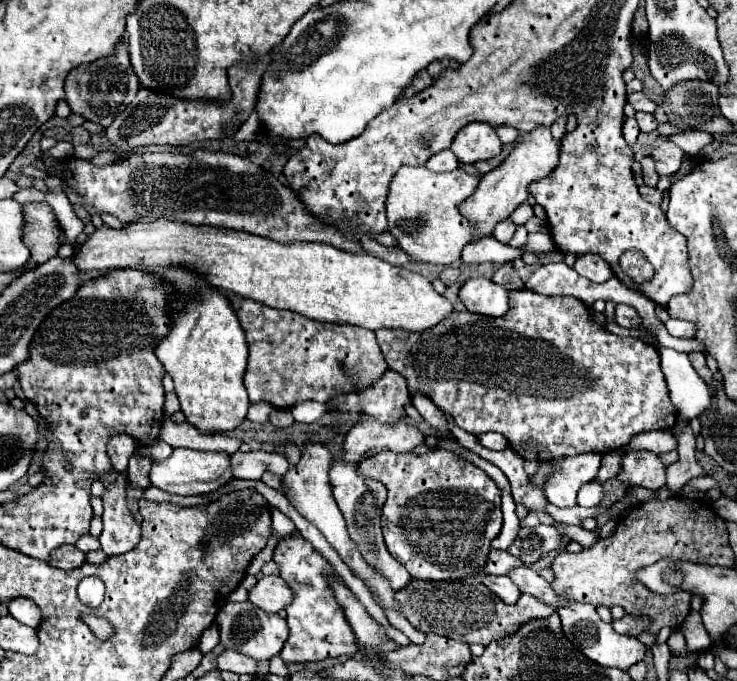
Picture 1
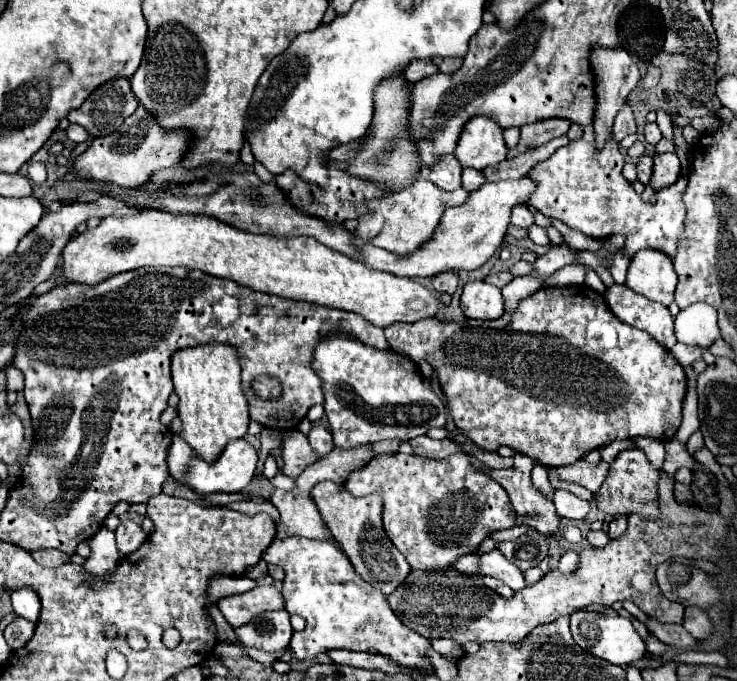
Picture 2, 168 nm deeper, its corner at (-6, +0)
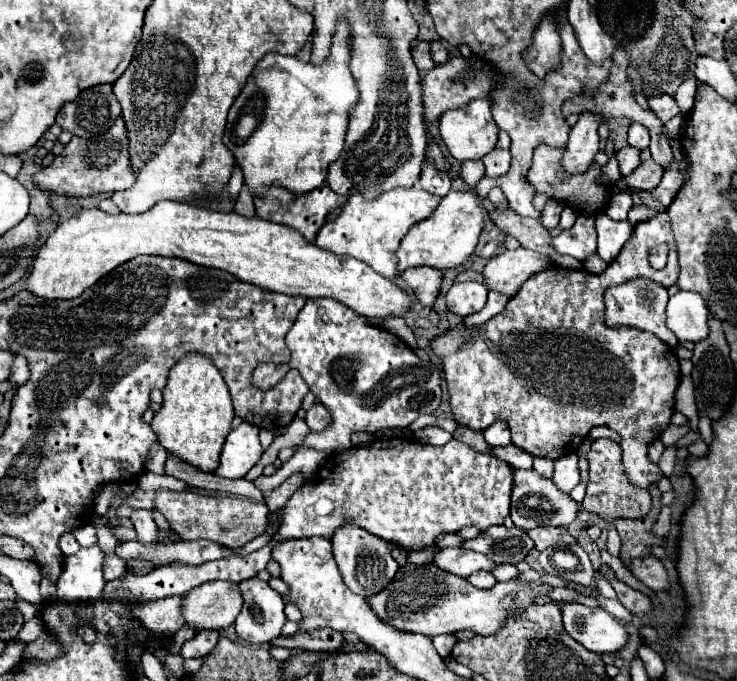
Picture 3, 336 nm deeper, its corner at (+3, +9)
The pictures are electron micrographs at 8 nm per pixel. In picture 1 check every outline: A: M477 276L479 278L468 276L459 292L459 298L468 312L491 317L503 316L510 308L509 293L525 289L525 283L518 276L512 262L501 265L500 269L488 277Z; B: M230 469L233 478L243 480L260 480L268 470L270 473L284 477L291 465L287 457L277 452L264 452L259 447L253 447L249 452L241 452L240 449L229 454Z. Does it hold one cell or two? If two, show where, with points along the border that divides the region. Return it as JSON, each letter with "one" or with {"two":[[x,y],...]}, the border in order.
{"A":{"two":[[489,277],[500,284],[510,291]]},"B":"one"}

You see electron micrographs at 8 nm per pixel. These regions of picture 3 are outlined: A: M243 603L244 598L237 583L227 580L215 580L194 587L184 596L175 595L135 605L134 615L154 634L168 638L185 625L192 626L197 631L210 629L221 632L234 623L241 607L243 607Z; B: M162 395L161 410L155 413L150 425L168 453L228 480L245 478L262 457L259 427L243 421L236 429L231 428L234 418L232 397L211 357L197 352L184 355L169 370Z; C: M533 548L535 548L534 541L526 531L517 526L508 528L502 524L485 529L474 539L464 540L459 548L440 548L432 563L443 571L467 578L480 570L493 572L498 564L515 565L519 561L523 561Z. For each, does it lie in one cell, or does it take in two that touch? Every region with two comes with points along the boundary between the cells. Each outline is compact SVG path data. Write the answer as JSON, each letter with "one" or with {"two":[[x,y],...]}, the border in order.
{"A":{"two":[[183,596],[182,604],[184,609],[182,617],[186,624]]},"B":{"two":[[232,429],[224,438],[218,464],[214,471]]},"C":{"two":[[461,546],[483,552],[498,563]]}}

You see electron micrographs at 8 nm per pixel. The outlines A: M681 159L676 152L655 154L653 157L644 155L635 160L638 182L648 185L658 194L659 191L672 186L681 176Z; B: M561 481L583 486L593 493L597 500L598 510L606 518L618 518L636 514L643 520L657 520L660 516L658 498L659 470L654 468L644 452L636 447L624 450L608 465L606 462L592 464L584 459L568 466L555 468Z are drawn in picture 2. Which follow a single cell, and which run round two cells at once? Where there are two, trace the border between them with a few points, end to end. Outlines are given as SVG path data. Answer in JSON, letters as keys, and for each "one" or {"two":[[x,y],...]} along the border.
{"A":{"two":[[653,157],[651,175],[647,181],[648,184]]},"B":{"two":[[609,465],[607,476],[595,492],[595,495]]}}

